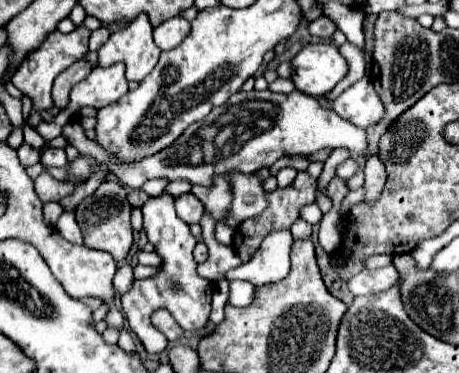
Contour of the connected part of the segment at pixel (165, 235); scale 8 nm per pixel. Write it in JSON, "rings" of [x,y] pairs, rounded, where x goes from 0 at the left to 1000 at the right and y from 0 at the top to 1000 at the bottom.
{"rings":[[[349,520],[349,525],[318,536],[309,547],[309,579],[314,579],[314,617],[318,617],[322,649],[331,649],[340,660],[340,676],[357,692],[357,708],[349,713],[349,735],[340,735],[336,745],[292,751],[288,772],[275,788],[266,788],[266,831],[279,853],[283,879],[296,890],[296,901],[314,922],[318,944],[336,949],[336,944],[353,944],[362,933],[366,912],[353,890],[344,890],[327,869],[327,847],[340,831],[357,826],[379,847],[379,858],[401,885],[436,890],[449,879],[449,863],[453,863],[466,761],[427,735],[427,702],[423,702],[418,676],[423,676],[423,660],[431,654],[431,643],[414,627],[410,601],[383,579],[379,531],[370,520]]]}

